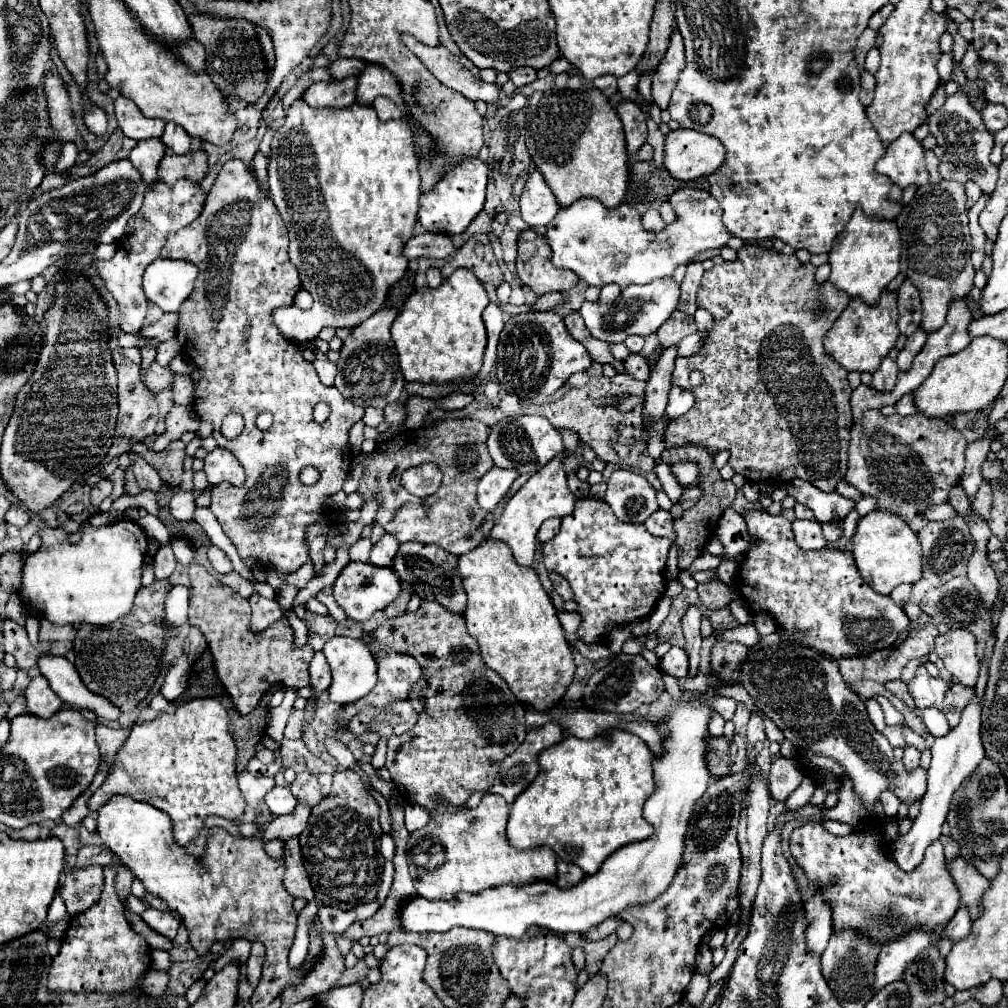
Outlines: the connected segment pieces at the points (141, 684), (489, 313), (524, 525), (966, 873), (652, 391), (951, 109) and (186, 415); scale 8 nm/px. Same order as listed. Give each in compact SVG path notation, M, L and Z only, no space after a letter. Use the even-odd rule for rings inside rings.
M153 582L147 588L139 588L133 608L127 616L115 620L109 626L81 624L73 640L73 652L77 656L75 668L83 684L93 692L107 698L117 708L135 708L147 696L155 678L159 676L159 656L163 654L163 642L167 632L161 628L161 614L169 582Z
M489 304L485 310L483 310L483 322L487 326L487 350L485 350L485 360L483 360L483 368L479 372L479 376L469 382L469 384L479 384L495 366L495 356L497 356L497 342L499 342L499 334L505 326L505 320L503 320L503 312L497 304Z
M559 454L555 460L551 460L551 464L543 466L539 472L535 472L503 506L501 518L499 522L493 526L489 538L495 542L505 542L511 552L513 558L519 566L531 566L533 564L533 554L535 554L535 536L539 526L553 516L567 516L573 512L575 508L575 496L571 494L569 486L567 486L567 476L563 472L563 460L565 454Z
M957 856L955 860L951 860L947 864L949 874L953 876L955 884L959 886L961 892L961 902L969 906L971 912L971 920L975 920L979 916L979 902L981 896L985 894L985 890L991 886L991 882L985 880L985 876L981 876L973 864L969 864L967 860L963 860L961 856Z
M677 346L665 348L663 354L659 356L655 368L651 370L651 376L649 376L647 388L645 388L645 408L643 408L645 416L659 418L665 414L675 358L677 358Z
M961 92L949 96L947 102L927 120L927 124L931 134L937 138L937 144L945 150L945 158L955 168L965 172L969 180L973 180L983 190L983 194L991 194L999 176L997 166L989 160L991 148L993 148L993 134L987 132L981 120L981 114L977 114L977 110L971 108L967 98Z
M173 406L171 412L167 414L165 418L165 426L167 426L167 432L163 436L157 436L155 438L155 444L153 444L153 450L159 452L163 450L165 446L169 446L173 440L181 438L183 432L195 432L199 428L199 418L193 414L193 408L191 406Z

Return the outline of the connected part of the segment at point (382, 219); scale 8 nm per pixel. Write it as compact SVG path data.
M297 100L285 118L285 124L275 132L275 138L271 142L271 158L269 158L269 194L283 218L283 222L289 228L289 260L297 266L299 276L301 276L301 286L311 292L313 296L313 306L307 312L296 312L295 306L278 308L273 312L273 322L275 326L283 332L285 338L297 344L305 344L307 340L313 340L319 336L321 328L333 326L333 328L355 328L361 322L365 322L371 314L381 310L385 306L387 294L395 282L399 282L407 270L409 260L403 256L403 244L413 236L415 224L417 224L417 210L419 210L419 172L417 172L417 156L415 156L415 146L413 146L413 132L407 126L405 120L379 120L377 112L371 106L361 106L353 104L345 110L335 110L335 108L319 108L313 110L307 106L303 100Z

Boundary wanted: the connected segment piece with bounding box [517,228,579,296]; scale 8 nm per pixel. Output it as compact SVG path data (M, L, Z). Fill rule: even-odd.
M527 228L519 234L517 250L517 276L535 294L567 292L579 282L571 270L559 270L551 264L551 248L547 238L539 236L535 230Z

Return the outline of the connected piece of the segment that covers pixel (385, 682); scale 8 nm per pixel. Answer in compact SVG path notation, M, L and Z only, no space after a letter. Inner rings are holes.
M381 650L379 654L379 682L377 686L359 702L343 706L339 712L339 722L345 728L347 720L351 720L365 706L385 708L397 700L405 700L409 688L421 678L421 668L415 658L407 654Z

